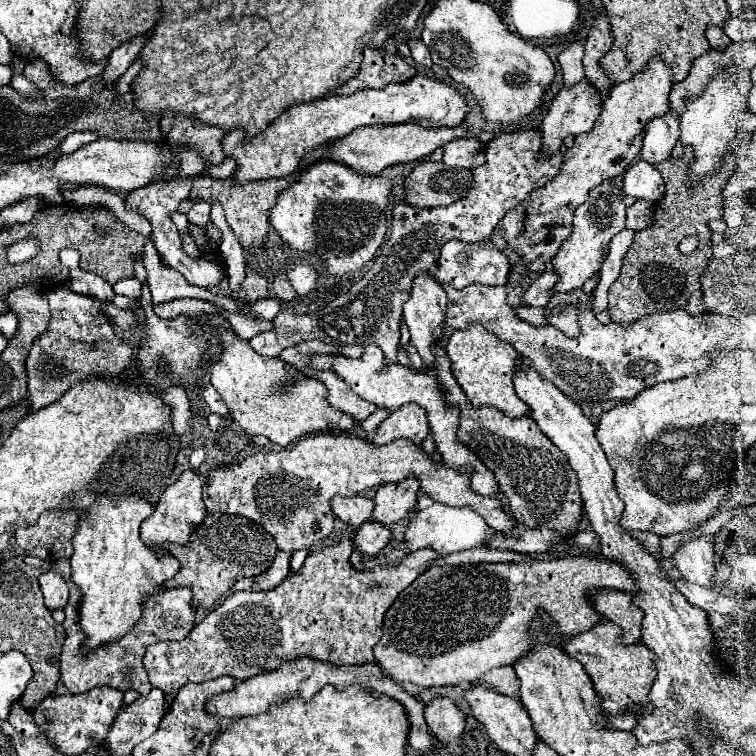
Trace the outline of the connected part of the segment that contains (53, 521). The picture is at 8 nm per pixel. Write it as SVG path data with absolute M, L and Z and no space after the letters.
M50 511L30 525L16 529L16 543L30 555L58 561L72 557L72 537L78 529L78 515L74 511Z

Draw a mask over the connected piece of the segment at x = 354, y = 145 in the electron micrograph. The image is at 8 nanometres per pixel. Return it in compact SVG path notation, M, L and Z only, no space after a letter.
M404 123L404 125L374 125L374 127L360 127L354 129L350 135L346 135L344 139L338 139L336 143L332 143L328 147L330 159L348 165L350 169L358 171L358 173L370 173L370 175L378 175L382 169L386 169L388 165L396 165L396 163L410 163L416 161L420 157L426 157L430 153L434 153L438 147L446 145L452 139L464 137L466 129L464 127L440 127L440 129L424 129L416 123Z

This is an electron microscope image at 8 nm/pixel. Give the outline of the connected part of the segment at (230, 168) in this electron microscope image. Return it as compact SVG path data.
M227 157L220 166L212 166L211 170L206 169L202 175L206 177L216 178L216 179L227 179L230 177L236 168L236 163L234 158Z

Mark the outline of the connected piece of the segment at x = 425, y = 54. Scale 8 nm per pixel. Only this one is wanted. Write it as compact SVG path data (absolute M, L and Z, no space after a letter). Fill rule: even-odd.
M410 39L408 45L410 45L410 51L412 51L414 61L416 61L418 65L426 65L428 59L430 59L430 51L428 51L428 47L426 47L420 39Z

